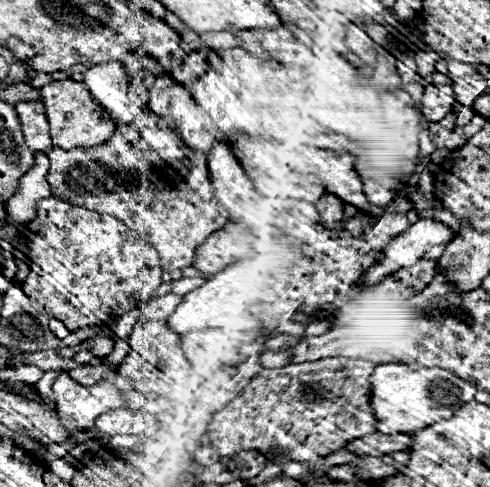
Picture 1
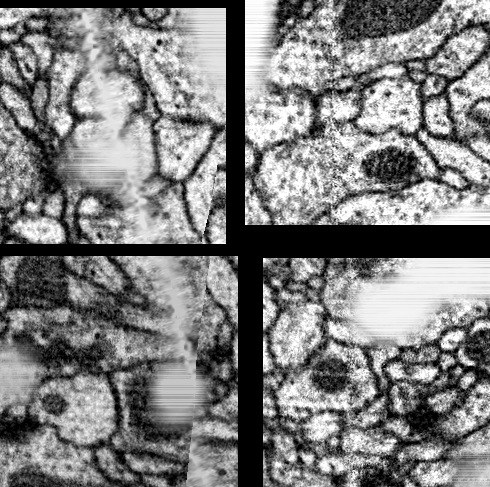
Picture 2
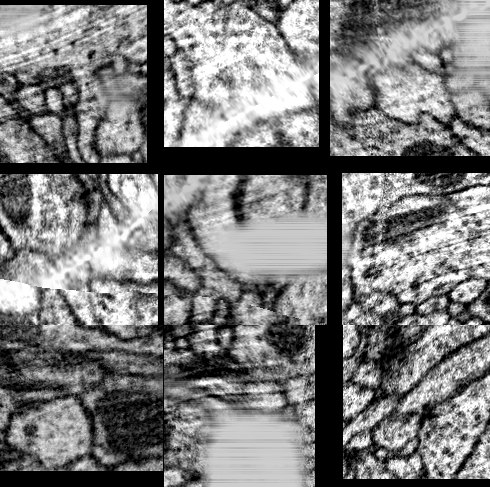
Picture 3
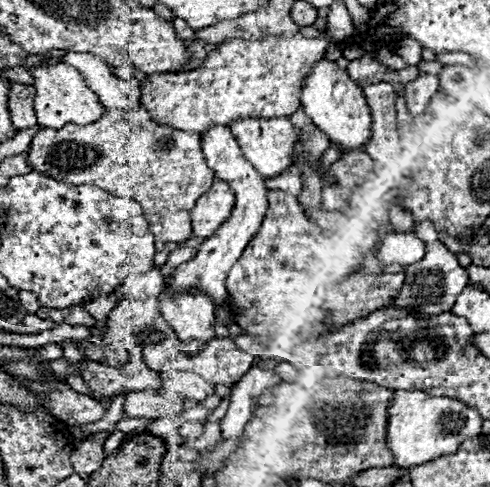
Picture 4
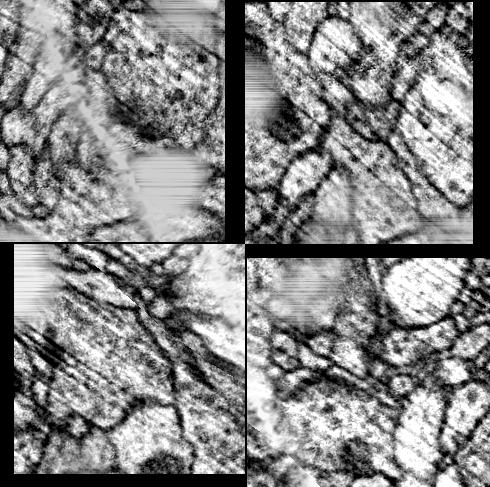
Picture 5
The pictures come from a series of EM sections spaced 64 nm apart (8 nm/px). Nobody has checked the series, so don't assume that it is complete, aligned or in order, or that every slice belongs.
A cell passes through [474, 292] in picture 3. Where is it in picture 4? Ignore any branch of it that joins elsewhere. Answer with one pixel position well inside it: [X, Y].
[30, 302]

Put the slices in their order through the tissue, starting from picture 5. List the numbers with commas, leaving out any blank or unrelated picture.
5, 1, 4, 2, 3

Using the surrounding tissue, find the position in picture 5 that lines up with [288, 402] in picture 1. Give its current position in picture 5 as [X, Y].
[110, 345]

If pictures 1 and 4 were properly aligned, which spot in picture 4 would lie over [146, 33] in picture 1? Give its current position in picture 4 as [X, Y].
[137, 31]

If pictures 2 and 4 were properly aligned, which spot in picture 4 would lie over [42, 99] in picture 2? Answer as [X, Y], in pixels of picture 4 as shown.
[405, 133]

